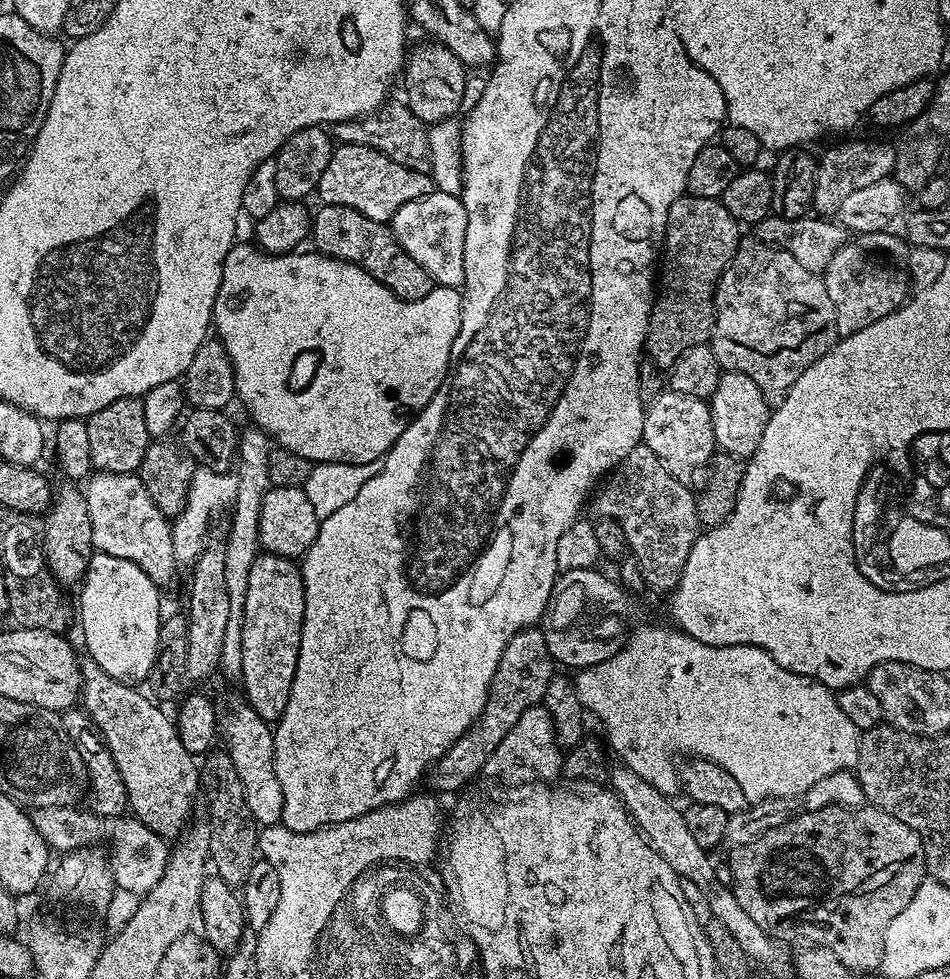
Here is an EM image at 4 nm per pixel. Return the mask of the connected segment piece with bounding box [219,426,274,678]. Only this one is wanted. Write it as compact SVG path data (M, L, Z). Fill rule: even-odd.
M248 426L238 436L238 467L234 475L237 480L237 494L230 505L232 521L228 524L228 537L222 543L224 553L224 573L226 574L226 595L230 598L230 618L228 633L220 651L219 667L233 678L239 677L242 670L242 638L240 637L240 620L244 617L246 606L246 589L250 586L250 566L254 566L257 556L261 555L258 538L258 518L262 508L262 498L269 490L268 459L273 441L261 428ZM240 464L240 469L239 468Z

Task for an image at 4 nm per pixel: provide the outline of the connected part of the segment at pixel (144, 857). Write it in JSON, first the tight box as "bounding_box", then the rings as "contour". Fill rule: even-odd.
{"bounding_box":[31,806,170,894],"contour":[[[46,806],[38,807],[31,811],[35,829],[40,832],[40,837],[49,849],[64,848],[63,850],[76,850],[91,845],[96,832],[101,832],[108,839],[110,854],[108,864],[112,869],[112,877],[117,889],[123,892],[137,892],[143,894],[154,890],[162,878],[168,865],[170,844],[157,832],[152,832],[141,820],[135,818],[109,818],[97,816],[90,810],[85,810],[81,816],[75,816],[71,807]]]}

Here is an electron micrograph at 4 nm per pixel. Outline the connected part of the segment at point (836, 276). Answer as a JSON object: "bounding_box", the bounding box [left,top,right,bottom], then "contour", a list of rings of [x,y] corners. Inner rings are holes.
{"bounding_box":[822,230,910,338],"contour":[[[892,230],[882,232],[861,232],[858,234],[858,244],[852,246],[852,239],[848,238],[837,247],[834,258],[826,266],[822,273],[822,279],[826,286],[826,294],[830,294],[830,300],[836,300],[834,305],[834,322],[836,323],[836,335],[843,338],[850,334],[858,334],[858,330],[866,330],[878,318],[886,318],[886,310],[892,308],[896,302],[906,302],[910,296],[910,282],[902,282],[902,278],[896,278],[896,268],[908,270],[909,243],[903,235],[895,236]],[[856,246],[880,246],[878,252],[884,252],[886,256],[898,258],[894,264],[890,262],[876,262],[872,256],[868,256],[868,250],[856,248]]]}

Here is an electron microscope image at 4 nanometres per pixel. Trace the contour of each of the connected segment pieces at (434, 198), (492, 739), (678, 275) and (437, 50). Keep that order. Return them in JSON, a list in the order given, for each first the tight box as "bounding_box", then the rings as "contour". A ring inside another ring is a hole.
[{"bounding_box":[390,192,466,288],"contour":[[[427,192],[422,198],[406,202],[392,215],[390,227],[396,240],[430,274],[430,278],[441,288],[460,288],[464,283],[466,262],[466,210],[459,195],[450,192]]]},{"bounding_box":[426,627,554,794],"contour":[[[539,627],[524,628],[502,650],[502,658],[494,670],[492,691],[486,698],[486,706],[479,720],[454,742],[454,746],[437,760],[426,773],[426,784],[436,794],[440,792],[460,792],[476,775],[487,769],[488,759],[498,750],[498,742],[510,734],[514,722],[526,714],[526,710],[541,703],[546,688],[554,675],[554,661],[546,646],[546,638]]]},{"bounding_box":[646,194,742,370],"contour":[[[687,194],[679,196],[678,199],[672,203],[668,211],[668,225],[664,231],[664,242],[662,245],[662,268],[664,264],[665,272],[658,276],[658,295],[652,302],[652,313],[648,315],[648,338],[646,341],[646,356],[655,362],[661,370],[671,369],[672,365],[678,362],[678,358],[686,351],[699,344],[708,344],[712,339],[712,327],[716,321],[716,284],[720,280],[720,275],[724,272],[726,267],[732,260],[732,255],[736,253],[737,248],[742,243],[741,225],[727,212],[719,199],[711,200],[710,198],[698,198],[697,196],[689,196]]]},{"bounding_box":[402,43,466,126],"contour":[[[427,43],[420,44],[413,52],[411,49],[407,53],[402,69],[402,81],[404,80],[404,88],[408,91],[406,103],[409,110],[425,126],[431,126],[443,120],[451,120],[461,111],[466,69],[462,61],[454,58],[454,54],[450,54],[450,50],[446,50],[441,44]]]}]

